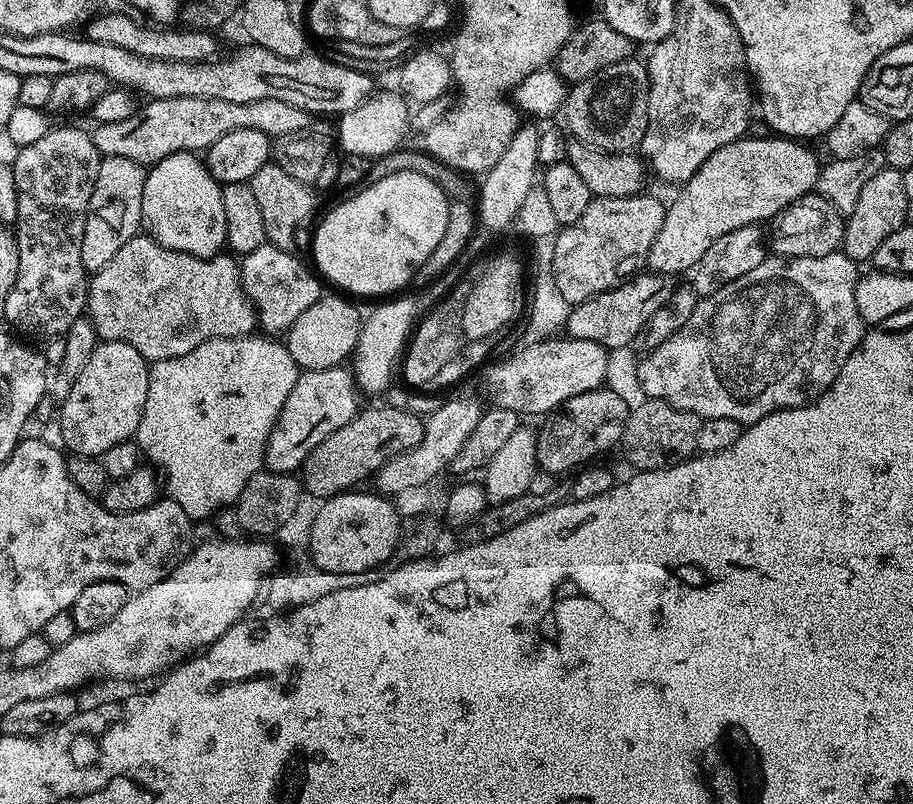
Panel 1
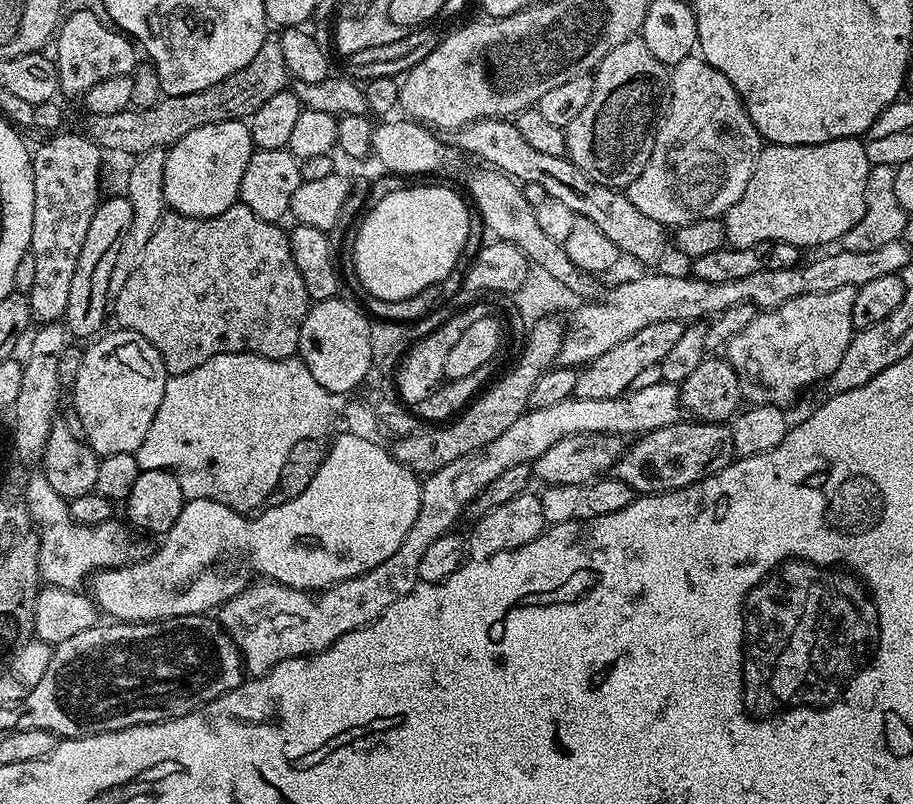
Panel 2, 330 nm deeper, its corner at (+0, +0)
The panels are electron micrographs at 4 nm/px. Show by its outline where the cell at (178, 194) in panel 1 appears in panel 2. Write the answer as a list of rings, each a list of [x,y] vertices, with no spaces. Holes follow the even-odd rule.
[[[242,120],[198,126],[167,149],[164,158],[164,202],[177,216],[210,218],[222,214],[240,198],[242,174],[250,162],[254,145],[248,124]]]

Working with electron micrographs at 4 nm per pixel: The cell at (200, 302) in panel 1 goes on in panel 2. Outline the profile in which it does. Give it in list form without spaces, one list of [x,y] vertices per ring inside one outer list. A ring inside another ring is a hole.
[[[239,202],[222,210],[222,214],[210,218],[165,215],[160,225],[154,230],[154,234],[150,234],[150,242],[146,242],[146,250],[142,250],[142,258],[138,258],[138,262],[134,266],[134,274],[130,274],[130,278],[126,278],[126,286],[122,286],[122,290],[115,293],[114,318],[116,314],[117,325],[134,334],[142,334],[142,338],[146,338],[146,342],[150,342],[150,346],[154,346],[154,350],[158,350],[169,376],[186,374],[186,370],[194,370],[194,366],[202,366],[202,362],[227,352],[253,352],[271,360],[293,359],[300,350],[300,331],[302,322],[308,313],[310,301],[306,282],[302,282],[302,274],[298,274],[298,266],[294,262],[294,254],[290,250],[289,233],[283,232],[280,227],[279,223],[258,218],[258,214],[254,214],[254,210],[250,210]]]

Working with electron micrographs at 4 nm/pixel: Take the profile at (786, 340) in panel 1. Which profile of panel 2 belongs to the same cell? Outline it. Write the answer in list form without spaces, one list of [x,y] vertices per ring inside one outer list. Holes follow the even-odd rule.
[[[841,286],[838,290],[826,290],[826,294],[802,294],[777,308],[757,311],[750,326],[734,334],[726,346],[726,359],[738,374],[741,397],[752,404],[788,406],[803,388],[808,388],[819,380],[820,383],[827,381],[834,370],[838,370],[838,362],[842,362],[842,354],[846,354],[846,346],[850,346],[852,341],[855,297],[856,288]]]

